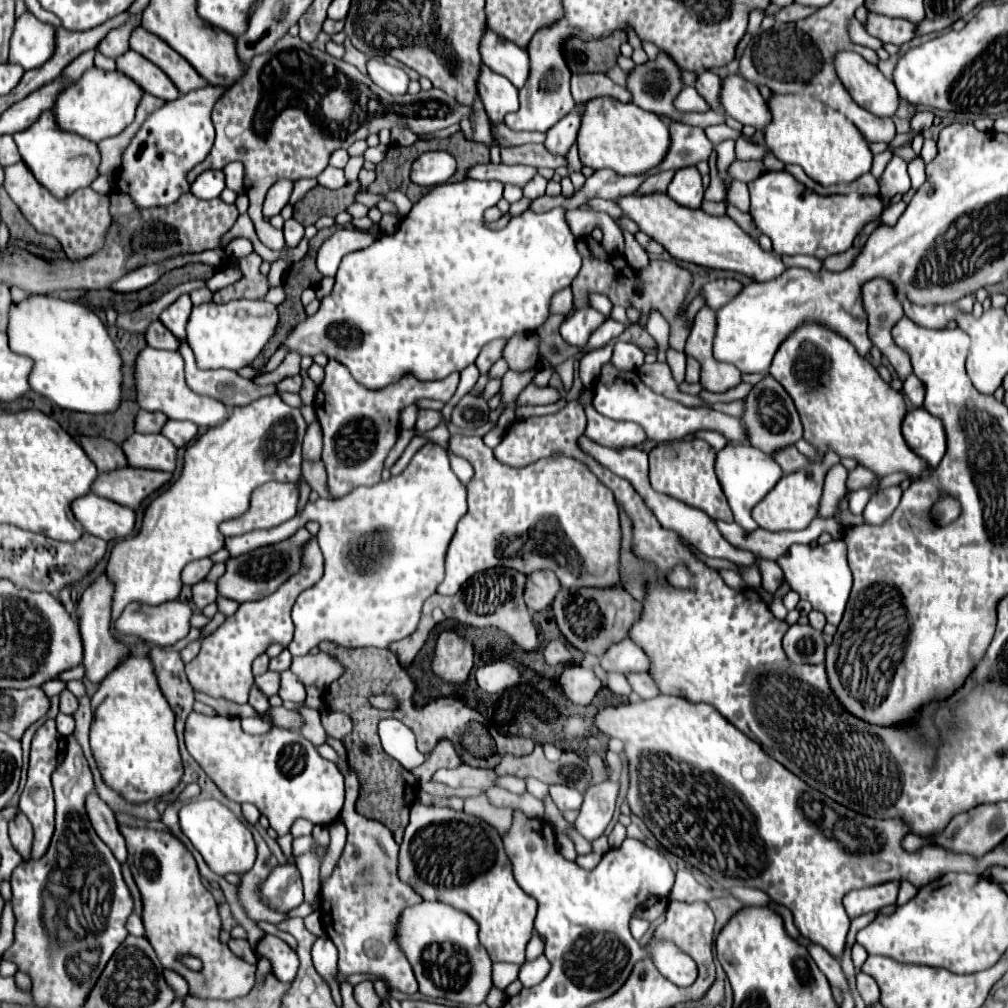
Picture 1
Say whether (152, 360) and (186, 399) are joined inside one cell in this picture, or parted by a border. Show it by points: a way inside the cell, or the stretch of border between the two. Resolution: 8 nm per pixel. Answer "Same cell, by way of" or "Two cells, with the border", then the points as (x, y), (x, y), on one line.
Same cell, by way of (167, 382)

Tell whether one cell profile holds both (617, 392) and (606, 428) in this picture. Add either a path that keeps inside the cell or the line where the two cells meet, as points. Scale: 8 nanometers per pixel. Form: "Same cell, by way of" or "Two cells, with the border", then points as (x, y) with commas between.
Two cells, with the border (593, 402), (596, 411), (608, 419), (634, 422), (643, 426), (648, 442)

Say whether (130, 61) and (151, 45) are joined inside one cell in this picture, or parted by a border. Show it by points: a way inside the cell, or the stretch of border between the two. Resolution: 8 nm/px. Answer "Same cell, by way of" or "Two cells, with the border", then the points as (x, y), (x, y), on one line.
Two cells, with the border (130, 49), (137, 51), (162, 69), (172, 80), (179, 94)

